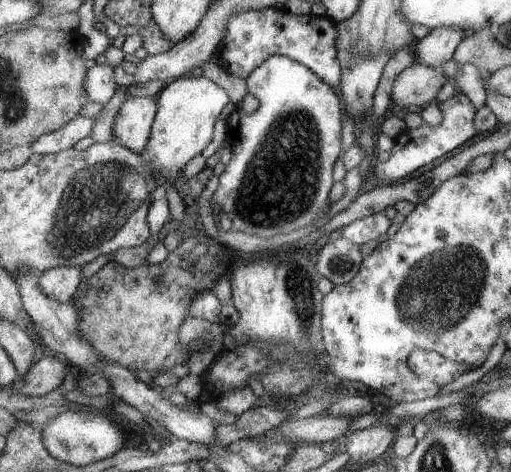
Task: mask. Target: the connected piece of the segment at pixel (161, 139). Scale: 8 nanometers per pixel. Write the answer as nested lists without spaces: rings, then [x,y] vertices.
[[[200,73],[173,80],[159,92],[157,99],[159,113],[155,117],[150,142],[141,153],[157,182],[151,200],[166,199],[166,189],[163,188],[166,183],[179,188],[186,181],[182,171],[196,155],[203,155],[204,149],[214,141],[216,121],[231,109],[228,93]]]

